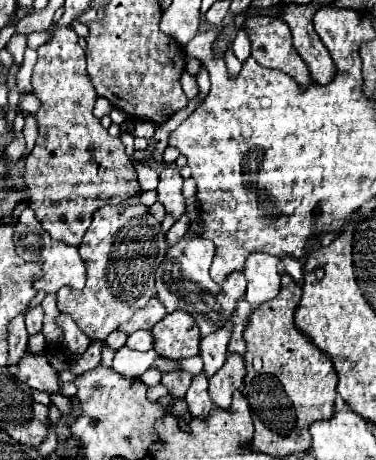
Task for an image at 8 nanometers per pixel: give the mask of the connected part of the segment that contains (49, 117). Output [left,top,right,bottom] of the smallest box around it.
[25,24,141,246]

